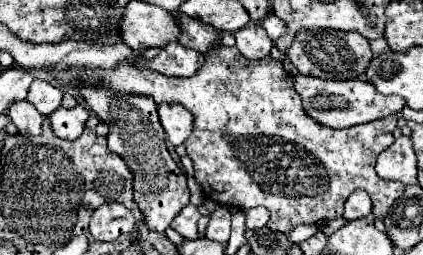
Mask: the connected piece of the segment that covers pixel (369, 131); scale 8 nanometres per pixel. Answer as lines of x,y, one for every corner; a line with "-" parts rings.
218,47
216,51
210,51
206,55
206,61
202,65
202,71
198,71
194,77
166,77
166,75
158,75
158,71
146,71
146,69
140,69
140,57
134,55
130,59
126,59
126,63
118,63
118,67
112,67
110,71
106,71
104,67
70,67
70,71
44,71
48,75
52,75
54,79
58,79
62,85
70,87
70,89
80,89
84,85
88,87
102,87
102,89
110,89
110,91
118,91
118,93
128,93
128,95
146,95
146,97
152,97
156,103
180,103
184,105
192,115
194,115
194,131
192,135
188,137
188,141
184,143
186,151
188,151
188,157
192,159
194,163
194,171
196,171
196,181
198,185
202,187
202,193
206,199
214,199
216,203
220,205
232,205
232,207
238,207
238,209
252,209
252,207
266,207
270,211
270,221
268,221
268,227
274,229
274,231
282,231
282,233
290,233
296,225
320,225
322,221
330,221
330,219
338,219
342,217
344,213
344,203
348,199
348,195
356,189
364,189
370,199
372,199
372,215
376,219
384,219
386,213
390,211
392,203
404,193
404,185
398,183
398,181
386,181
386,179
380,179
374,171
374,163
376,163
376,157
388,149
392,143
394,143
394,129
396,129
396,115
392,117
384,117
380,121
370,121
370,123
364,123
364,125
354,125
354,127
348,127
348,129
332,129
332,127
322,127
322,123
318,123
316,119
310,119
310,115
306,115
306,111
302,111
302,99
300,95
294,91
294,79
292,75
288,75
284,69
282,69
282,63
272,59
272,57
266,57
266,59
260,59
260,61
244,61
242,63
242,55
238,53
236,47

